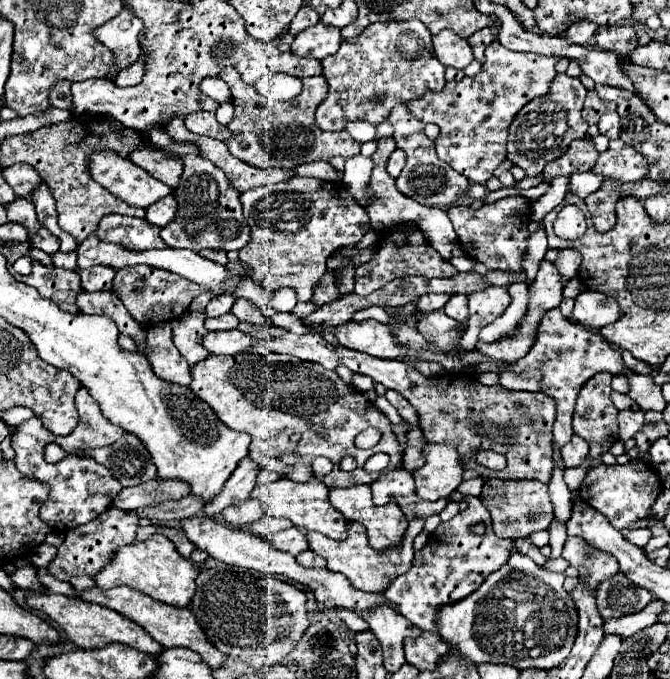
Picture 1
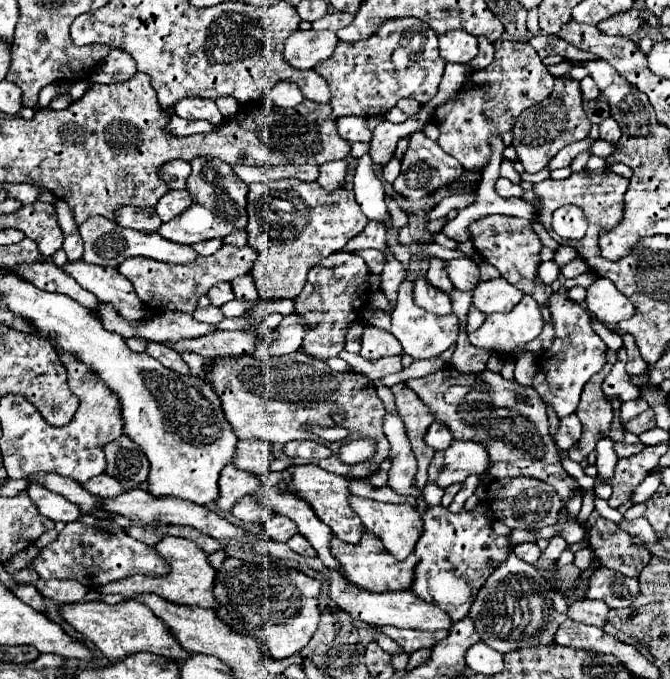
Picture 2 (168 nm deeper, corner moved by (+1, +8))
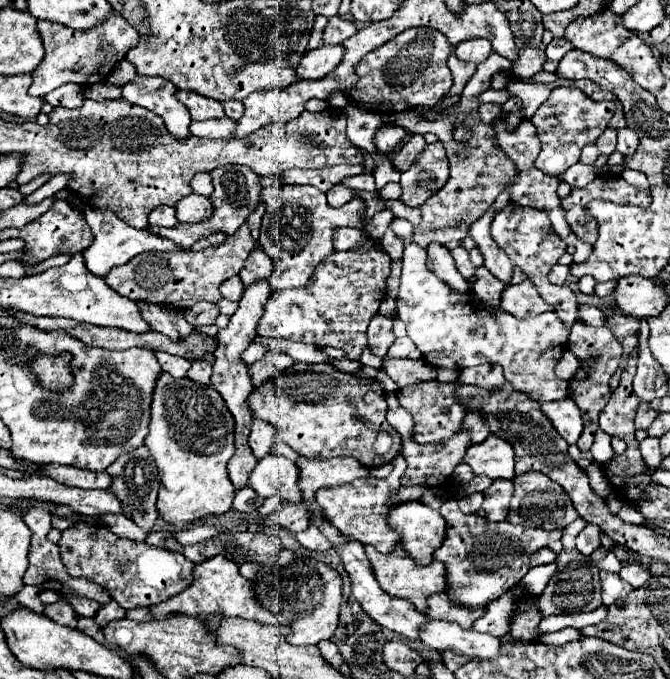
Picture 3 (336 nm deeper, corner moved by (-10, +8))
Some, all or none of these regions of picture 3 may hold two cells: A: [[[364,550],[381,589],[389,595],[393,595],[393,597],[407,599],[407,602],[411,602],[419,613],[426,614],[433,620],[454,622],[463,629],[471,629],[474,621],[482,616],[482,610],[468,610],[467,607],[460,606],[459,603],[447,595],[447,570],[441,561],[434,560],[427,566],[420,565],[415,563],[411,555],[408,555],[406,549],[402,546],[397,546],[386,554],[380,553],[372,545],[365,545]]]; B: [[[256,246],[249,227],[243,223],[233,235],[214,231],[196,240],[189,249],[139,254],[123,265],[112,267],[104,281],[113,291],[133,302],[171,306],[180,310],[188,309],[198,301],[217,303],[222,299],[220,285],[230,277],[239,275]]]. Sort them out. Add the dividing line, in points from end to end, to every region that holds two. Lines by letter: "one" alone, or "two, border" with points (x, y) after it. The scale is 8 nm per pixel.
A: two, border (445, 592), (431, 594), (427, 598), (426, 614)
B: two, border (227, 236), (218, 245), (209, 246), (198, 251), (189, 248)

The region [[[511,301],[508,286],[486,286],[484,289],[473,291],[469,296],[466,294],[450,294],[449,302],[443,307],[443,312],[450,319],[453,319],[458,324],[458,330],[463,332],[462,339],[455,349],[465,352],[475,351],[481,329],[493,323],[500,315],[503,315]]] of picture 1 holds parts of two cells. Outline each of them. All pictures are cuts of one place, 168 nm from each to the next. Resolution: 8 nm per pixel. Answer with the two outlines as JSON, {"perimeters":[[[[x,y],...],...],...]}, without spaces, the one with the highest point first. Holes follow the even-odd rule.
{"perimeters":[[[[486,286],[468,296],[469,319],[467,330],[463,332],[456,350],[475,351],[479,332],[503,315],[511,303],[508,286]]],[[[450,294],[449,302],[443,307],[443,312],[458,324],[458,330],[462,330],[462,332],[467,330],[469,309],[466,294]]]]}

